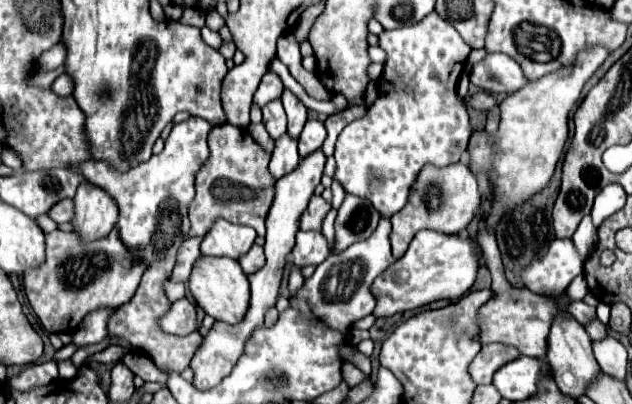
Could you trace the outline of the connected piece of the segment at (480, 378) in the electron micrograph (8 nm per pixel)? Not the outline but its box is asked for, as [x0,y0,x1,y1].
[469,343,521,385]

